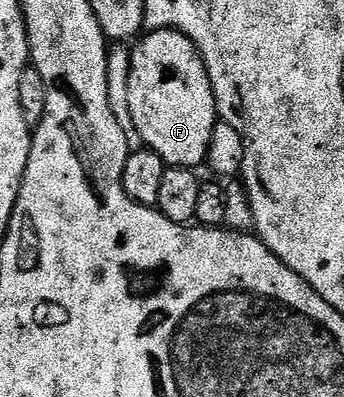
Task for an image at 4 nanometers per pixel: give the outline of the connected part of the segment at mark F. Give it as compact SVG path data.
M148 30L134 44L129 69L129 113L133 117L133 125L137 125L137 133L141 133L144 148L156 151L167 167L199 169L206 164L207 150L217 122L215 94L207 67L188 35L179 31Z

